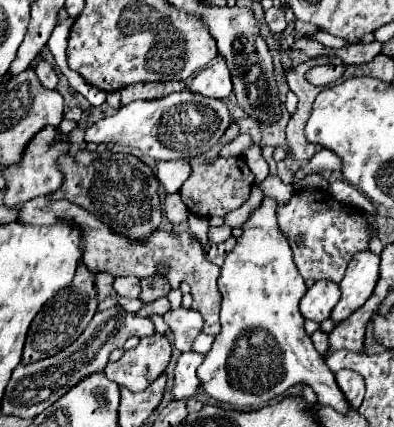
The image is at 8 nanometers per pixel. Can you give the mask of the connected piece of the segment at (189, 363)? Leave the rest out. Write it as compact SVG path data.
M189 351L179 357L179 363L175 367L175 381L173 381L173 397L175 399L189 399L197 393L201 387L201 381L197 377L197 369L203 363L203 353Z

